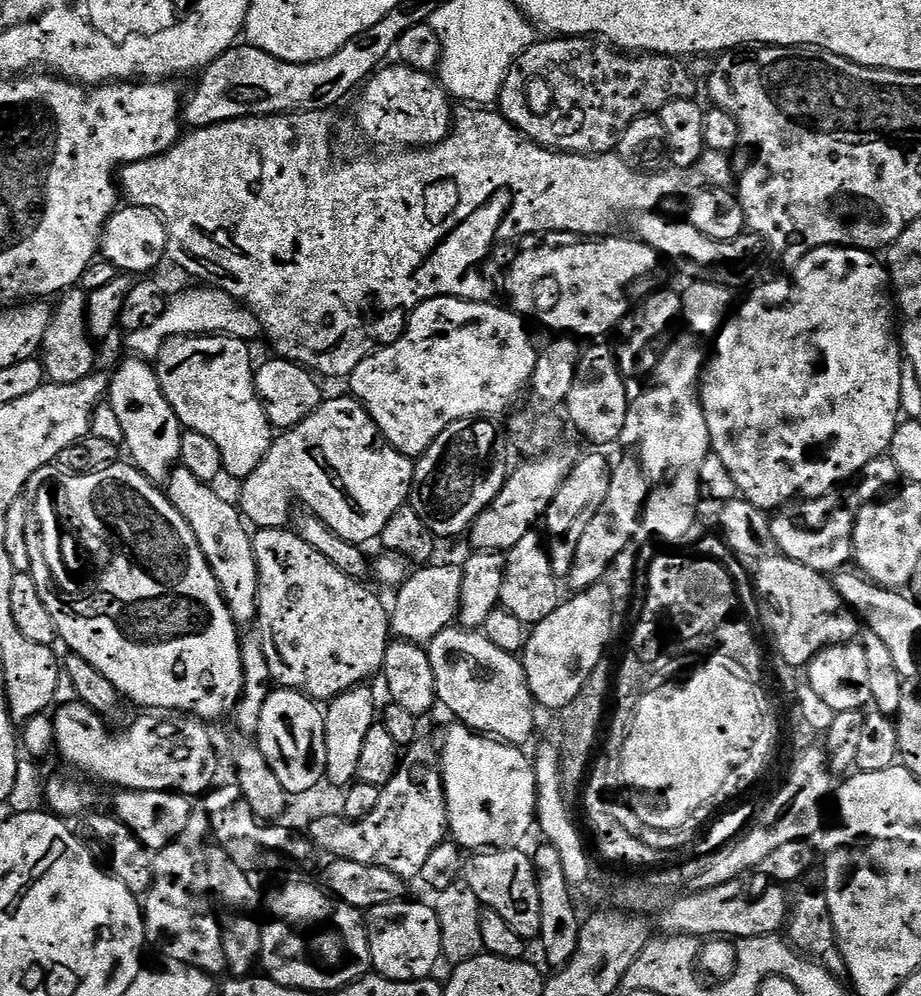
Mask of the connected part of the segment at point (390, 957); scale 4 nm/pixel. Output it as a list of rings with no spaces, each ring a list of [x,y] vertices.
[[[407,899],[399,900],[397,904],[383,904],[371,909],[370,927],[368,929],[368,945],[372,951],[372,966],[379,975],[388,980],[426,980],[433,975],[436,963],[441,963],[442,934],[436,909],[431,903],[408,904]]]

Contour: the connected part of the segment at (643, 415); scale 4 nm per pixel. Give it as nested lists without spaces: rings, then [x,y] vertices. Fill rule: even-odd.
[[[669,346],[660,355],[656,369],[647,381],[648,389],[628,406],[626,426],[622,426],[619,443],[629,444],[648,476],[648,501],[644,503],[642,528],[660,540],[680,540],[696,524],[696,511],[702,507],[698,474],[702,474],[702,462],[712,452],[710,430],[706,426],[706,414],[700,405],[700,381],[706,367],[706,352],[700,348],[675,348]]]

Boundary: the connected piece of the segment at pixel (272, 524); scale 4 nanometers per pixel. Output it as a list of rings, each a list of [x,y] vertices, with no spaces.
[[[345,394],[333,400],[325,399],[305,420],[293,428],[281,431],[273,439],[270,450],[262,462],[239,485],[240,500],[238,507],[247,523],[262,528],[288,528],[288,515],[292,512],[292,503],[301,500],[307,511],[322,518],[338,538],[354,542],[361,546],[379,541],[386,522],[394,518],[396,511],[409,503],[414,475],[414,460],[403,456],[378,430],[374,418],[359,404],[355,396]]]

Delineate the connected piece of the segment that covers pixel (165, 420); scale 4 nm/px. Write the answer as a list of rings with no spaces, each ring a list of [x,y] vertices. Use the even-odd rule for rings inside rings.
[[[132,358],[136,360],[124,360],[116,368],[116,373],[111,373],[108,381],[107,403],[112,405],[118,422],[122,425],[124,435],[123,447],[128,448],[131,463],[137,468],[147,480],[160,486],[172,475],[172,469],[180,464],[180,447],[184,432],[180,419],[174,414],[170,402],[166,402],[166,394],[162,394],[160,380],[156,377],[156,369],[147,359]]]

